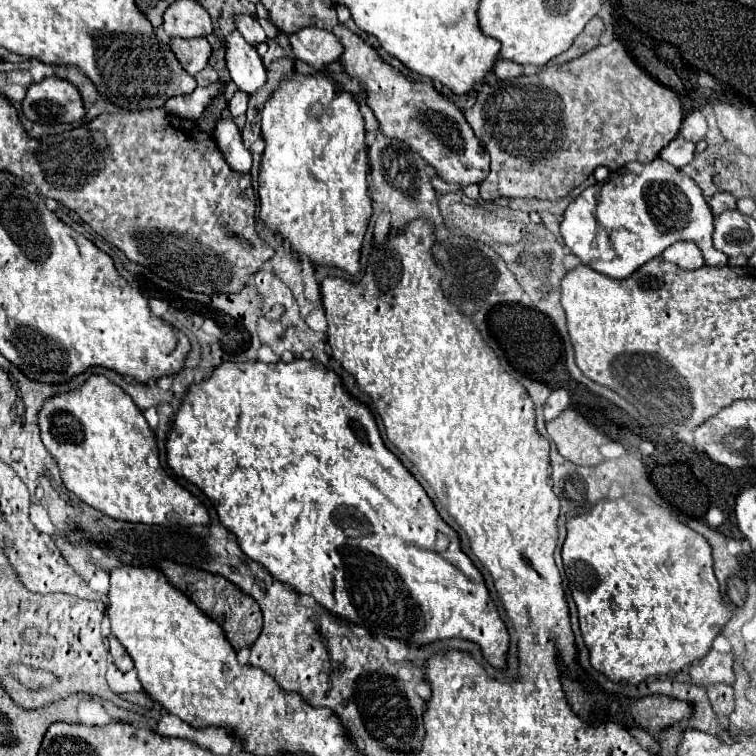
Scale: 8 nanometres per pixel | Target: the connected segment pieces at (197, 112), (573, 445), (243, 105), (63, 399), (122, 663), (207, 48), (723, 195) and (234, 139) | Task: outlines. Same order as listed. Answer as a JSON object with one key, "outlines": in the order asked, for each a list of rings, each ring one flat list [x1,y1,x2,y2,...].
{"outlines":[[[219,81,209,87,197,87,191,95,181,95,181,97,169,99,165,103,165,109,177,117,183,117,183,119,189,117,189,119,197,121,203,115,203,111,207,109,207,105,217,97,219,89,221,89]],[[565,409,557,419,547,423,547,433,557,445,559,453,577,465,599,465,603,455,599,447,609,441,609,437,597,427,593,427,575,409]],[[237,91,233,95,233,99,229,101,229,111,231,111,233,117,243,115,247,111,247,99,249,99,249,95,247,93,241,93,241,91]],[[93,375,77,391,51,397,39,413,39,427,41,427,43,445,55,457,61,469,61,479,65,487,73,495,77,495,83,503,91,505,93,509,113,519,145,523,145,525,157,523,165,527,171,527,171,525,207,527,211,523,207,507,197,497,193,497,187,489,179,487,179,483,173,477,169,477,169,473,161,467,155,433,145,421,141,409,121,387,111,383,107,377]],[[109,635,109,653,111,653,113,663,119,671,131,671,133,669,133,661,131,661,129,653,121,647,117,637,113,637,113,635]],[[195,37,195,39,171,39,171,49,177,55,177,59,181,61,181,65,185,67,187,73,195,75,199,73,209,57,211,57,211,45,205,37]],[[719,191,709,199,709,205,713,209,713,213,721,213,725,209,733,209,735,207,735,197,727,191]],[[221,117,217,121,217,125,215,125,215,141,217,141,219,149,223,151,227,163,231,165,231,169,235,169,239,173,247,173,251,169,251,153,243,145,239,129,233,123,231,117,227,117,227,119]]]}

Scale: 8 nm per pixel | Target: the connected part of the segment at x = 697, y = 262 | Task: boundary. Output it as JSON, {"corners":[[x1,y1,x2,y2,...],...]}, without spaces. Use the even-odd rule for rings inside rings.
{"corners":[[679,241,679,243,673,243,671,247,667,247,661,255,665,261,671,261,683,269,699,269,705,259,703,259,703,253,701,249,697,247,697,243,693,241]]}

